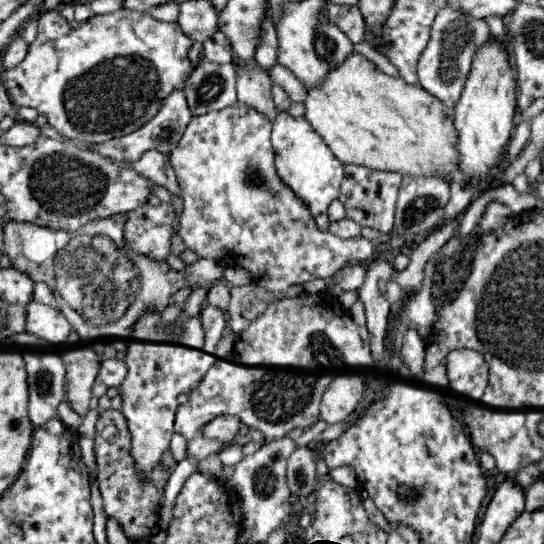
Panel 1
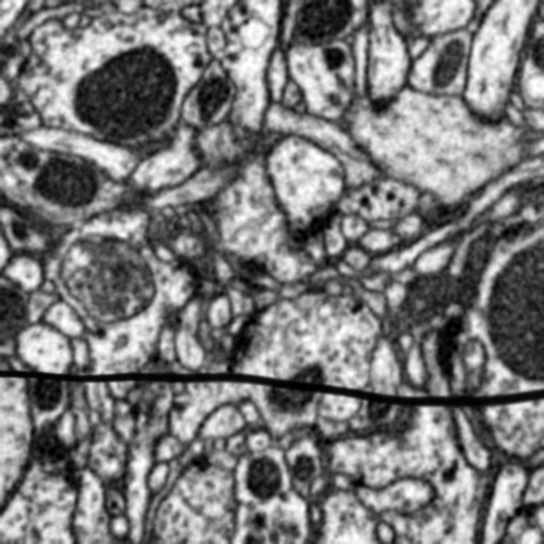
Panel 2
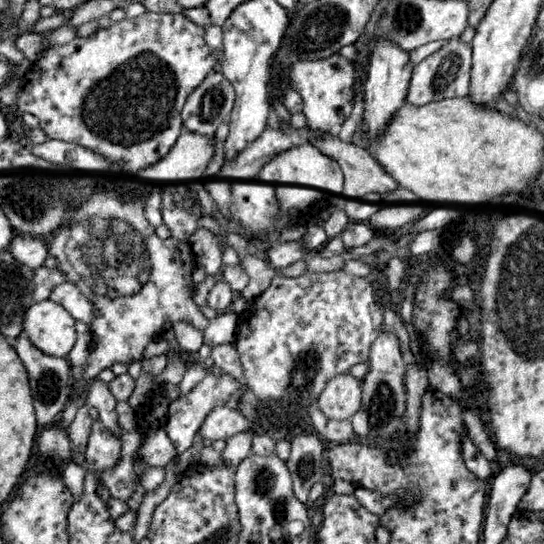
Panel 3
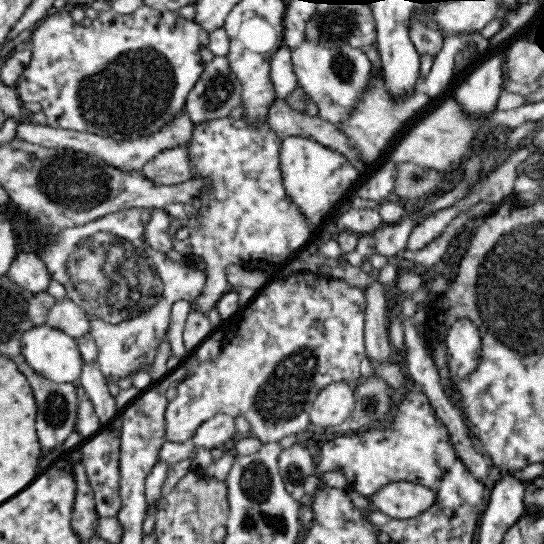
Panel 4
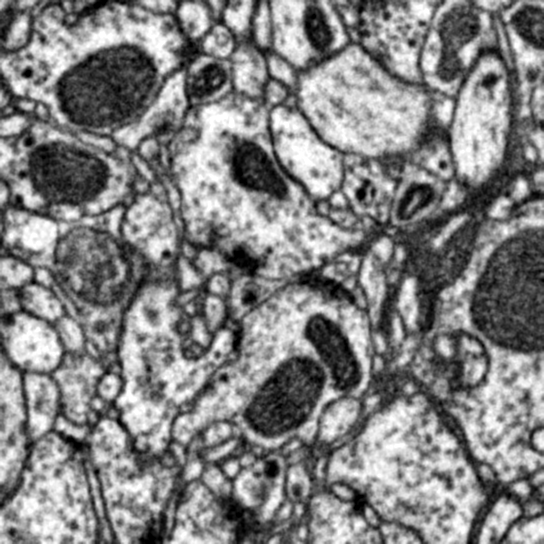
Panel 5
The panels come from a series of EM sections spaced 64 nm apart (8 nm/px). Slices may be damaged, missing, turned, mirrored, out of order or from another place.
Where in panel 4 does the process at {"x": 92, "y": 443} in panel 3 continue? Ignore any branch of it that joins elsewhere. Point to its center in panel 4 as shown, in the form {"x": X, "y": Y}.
{"x": 101, "y": 459}

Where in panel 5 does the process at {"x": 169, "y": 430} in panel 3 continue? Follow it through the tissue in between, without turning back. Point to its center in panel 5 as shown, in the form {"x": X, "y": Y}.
{"x": 306, "y": 347}

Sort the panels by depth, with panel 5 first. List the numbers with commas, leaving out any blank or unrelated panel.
5, 1, 4, 2, 3

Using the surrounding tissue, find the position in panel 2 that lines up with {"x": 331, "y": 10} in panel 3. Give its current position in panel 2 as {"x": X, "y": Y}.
{"x": 332, "y": 1}

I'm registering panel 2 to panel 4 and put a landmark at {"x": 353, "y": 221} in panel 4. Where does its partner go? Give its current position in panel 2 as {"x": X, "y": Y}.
{"x": 365, "y": 243}

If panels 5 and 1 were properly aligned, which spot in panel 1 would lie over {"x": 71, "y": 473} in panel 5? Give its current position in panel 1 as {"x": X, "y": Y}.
{"x": 72, "y": 461}

